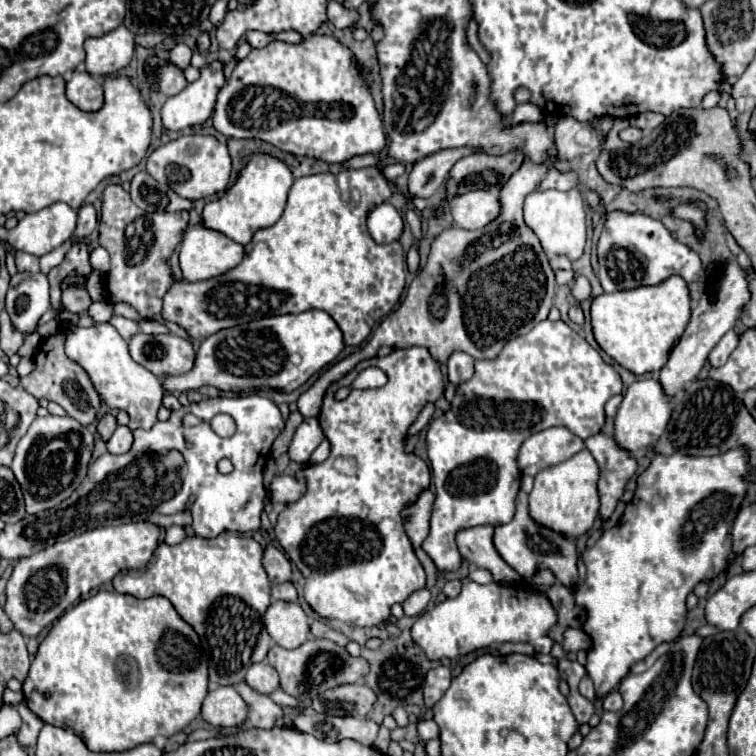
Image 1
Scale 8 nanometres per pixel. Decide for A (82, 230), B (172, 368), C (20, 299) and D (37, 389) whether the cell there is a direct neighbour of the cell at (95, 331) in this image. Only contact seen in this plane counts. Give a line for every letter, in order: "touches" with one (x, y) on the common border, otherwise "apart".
A: apart
B: touches (139, 363)
C: apart
D: touches (81, 366)

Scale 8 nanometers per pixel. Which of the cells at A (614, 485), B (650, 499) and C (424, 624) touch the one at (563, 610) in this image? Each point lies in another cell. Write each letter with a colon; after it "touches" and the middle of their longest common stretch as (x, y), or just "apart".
A: apart
B: touches (582, 607)
C: touches (556, 616)

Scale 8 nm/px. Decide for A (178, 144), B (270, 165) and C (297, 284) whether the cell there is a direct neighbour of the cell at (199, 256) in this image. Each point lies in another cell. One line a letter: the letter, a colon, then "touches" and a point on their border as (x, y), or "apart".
A: apart
B: touches (223, 233)
C: touches (218, 274)

